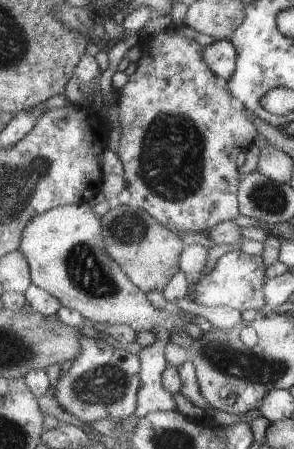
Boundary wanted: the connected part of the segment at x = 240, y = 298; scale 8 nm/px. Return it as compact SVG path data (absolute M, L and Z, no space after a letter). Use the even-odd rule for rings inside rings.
M239 251L229 252L220 257L213 271L205 274L199 285L190 285L193 300L201 305L217 307L228 305L242 312L250 308L262 311L267 305L267 296L264 291L264 278L267 275L266 262L264 256L254 256Z

